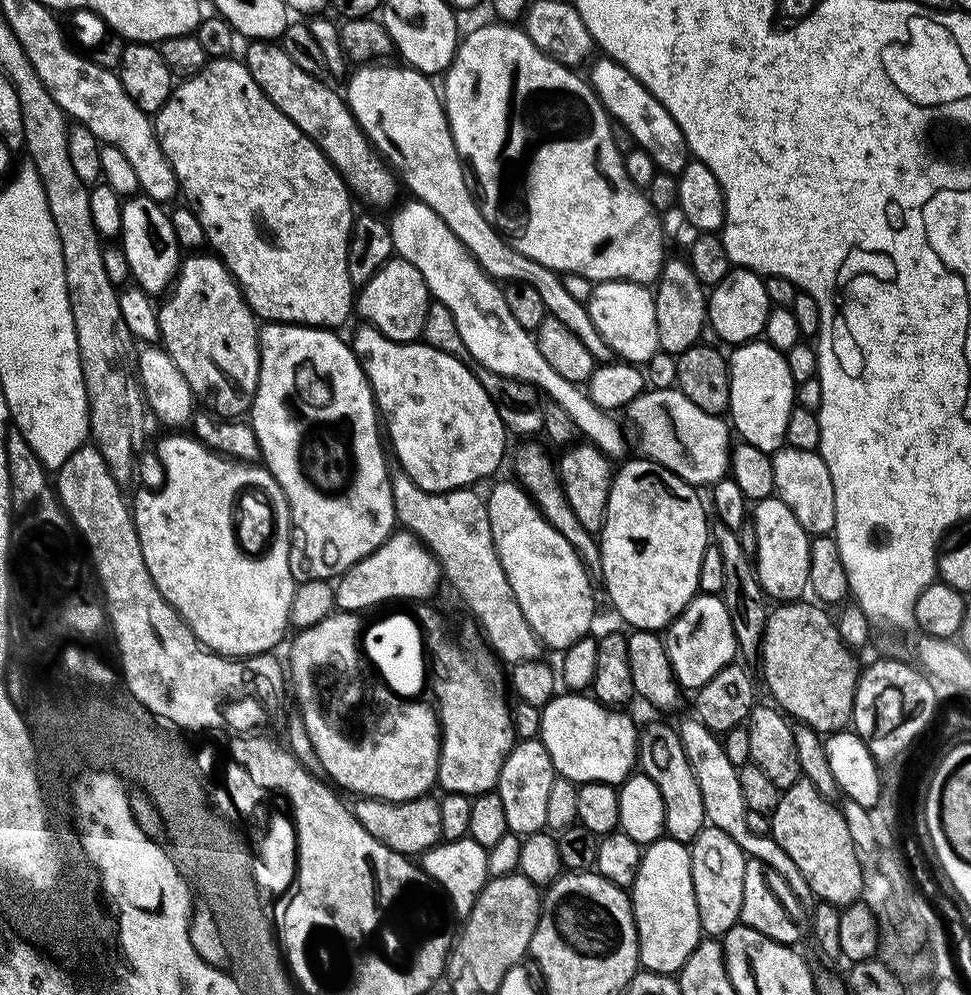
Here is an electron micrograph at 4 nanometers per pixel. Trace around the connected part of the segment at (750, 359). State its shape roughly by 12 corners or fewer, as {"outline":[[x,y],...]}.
{"outline":[[763,338],[727,357],[727,415],[775,454],[798,404],[784,353]]}

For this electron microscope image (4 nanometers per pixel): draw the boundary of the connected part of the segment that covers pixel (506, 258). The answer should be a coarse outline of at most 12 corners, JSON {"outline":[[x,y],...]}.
{"outline":[[359,65],[348,109],[486,275],[538,290],[595,360],[614,353],[561,273],[480,213],[437,85]]}

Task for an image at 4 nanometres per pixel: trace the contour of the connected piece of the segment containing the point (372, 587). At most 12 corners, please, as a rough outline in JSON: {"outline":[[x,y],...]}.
{"outline":[[396,530],[339,577],[336,608],[424,600],[442,584],[436,557]]}

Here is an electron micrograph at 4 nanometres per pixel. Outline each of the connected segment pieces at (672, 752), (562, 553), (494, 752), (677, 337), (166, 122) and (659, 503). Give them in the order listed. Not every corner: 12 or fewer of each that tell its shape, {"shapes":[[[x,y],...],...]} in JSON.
{"shapes":[[[679,731],[638,732],[638,768],[658,786],[664,831],[688,844],[706,826]],[[508,478],[487,493],[510,590],[545,649],[585,639],[592,579]],[[452,640],[430,641],[440,731],[464,736],[464,760],[441,759],[445,793],[495,789],[518,742],[497,661]],[[689,261],[654,285],[660,352],[701,343],[708,301]],[[247,64],[155,132],[264,322],[354,316],[353,197]],[[651,458],[615,469],[602,588],[629,629],[700,592],[699,491]]]}

